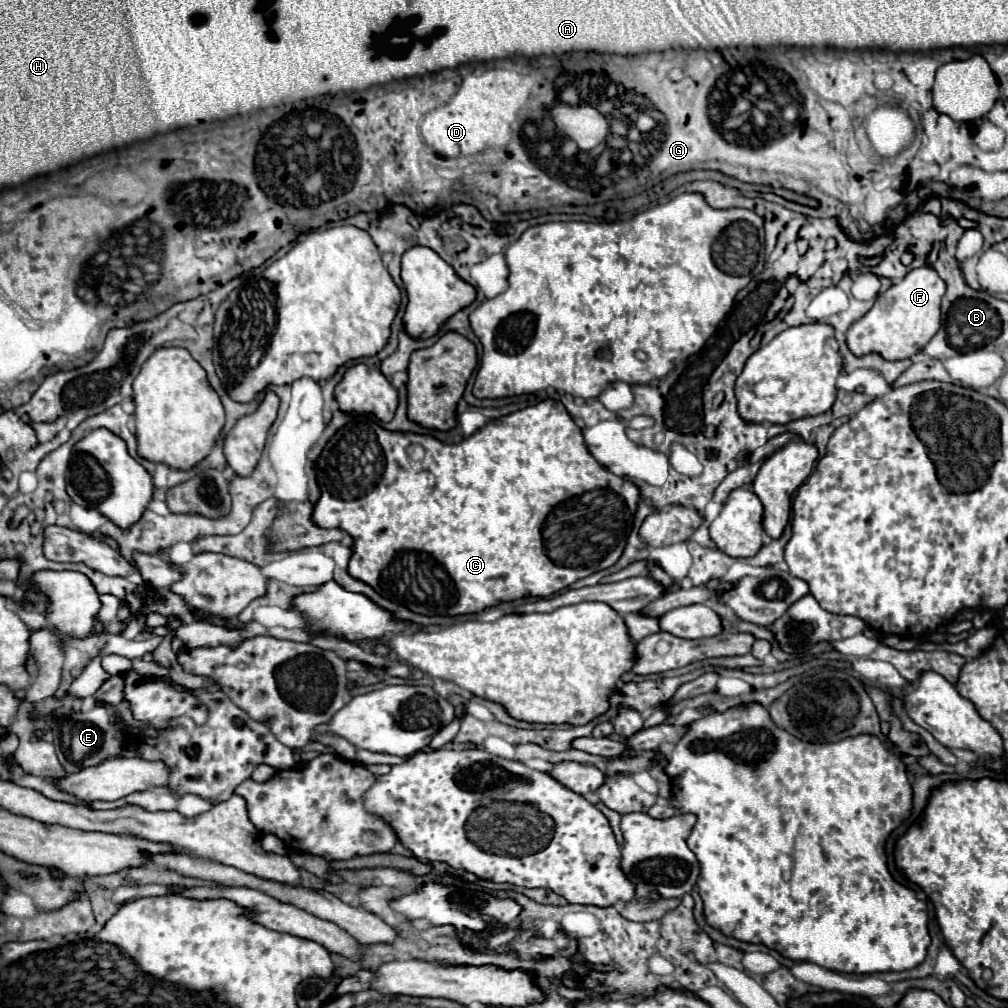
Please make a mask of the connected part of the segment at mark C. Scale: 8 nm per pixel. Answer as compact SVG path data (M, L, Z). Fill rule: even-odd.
M546 399L534 407L526 407L508 417L490 421L486 427L476 431L472 437L466 437L458 445L444 445L430 435L390 433L382 429L374 419L366 415L354 415L350 419L350 425L344 431L338 431L338 435L334 435L334 439L330 439L330 443L324 447L316 463L316 471L318 471L318 485L322 489L322 497L316 503L316 511L312 513L312 519L318 527L328 527L328 529L336 527L346 531L354 539L348 573L354 579L368 583L378 595L398 605L404 605L406 609L420 615L458 617L458 615L480 613L486 607L494 607L494 605L524 599L524 597L550 597L594 571L612 567L624 553L628 535L634 525L638 501L640 501L640 489L634 483L616 477L606 467L600 467L600 463L590 455L588 447L584 445L582 429L574 423L566 407L554 399Z

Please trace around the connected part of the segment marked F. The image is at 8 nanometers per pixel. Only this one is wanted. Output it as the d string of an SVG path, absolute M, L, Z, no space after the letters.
M932 267L912 269L904 279L894 281L888 291L878 295L874 307L848 329L846 341L850 351L856 357L878 353L886 361L914 357L918 351L924 349L924 345L930 343L930 339L938 333L942 325L940 301L944 293L946 283L936 275Z

